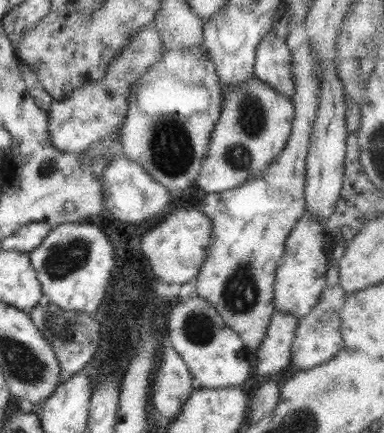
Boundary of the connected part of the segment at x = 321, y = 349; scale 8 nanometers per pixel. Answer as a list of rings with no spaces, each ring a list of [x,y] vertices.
[[[327,286],[322,292],[320,301],[305,316],[297,316],[298,327],[295,329],[294,341],[292,342],[292,359],[290,364],[296,369],[312,369],[317,365],[326,363],[333,359],[341,350],[344,350],[345,343],[341,336],[341,315],[339,310],[343,306],[346,292],[340,287]]]

